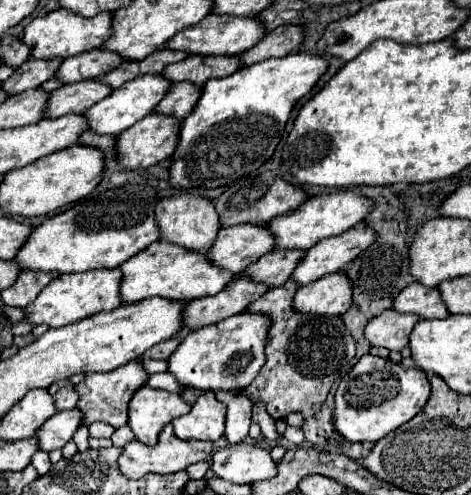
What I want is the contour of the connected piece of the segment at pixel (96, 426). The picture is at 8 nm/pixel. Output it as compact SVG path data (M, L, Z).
M94 422L88 428L90 428L92 438L110 438L114 434L114 428L110 424L104 424L104 422Z

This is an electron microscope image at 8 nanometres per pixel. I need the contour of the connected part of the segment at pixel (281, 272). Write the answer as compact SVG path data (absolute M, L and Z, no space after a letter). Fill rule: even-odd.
M272 250L264 254L258 262L248 266L244 274L256 282L264 282L268 286L280 286L292 276L292 270L298 266L304 254L306 254L304 250Z

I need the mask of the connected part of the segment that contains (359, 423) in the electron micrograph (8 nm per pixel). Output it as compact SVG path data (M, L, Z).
M366 354L336 390L334 428L348 442L376 442L414 418L428 402L430 382L420 368L402 368L388 358Z

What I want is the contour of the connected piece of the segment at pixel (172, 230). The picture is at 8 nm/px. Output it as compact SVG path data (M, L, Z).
M176 194L172 198L164 198L156 206L156 220L162 230L162 238L168 242L174 242L178 246L184 246L188 250L196 250L206 254L212 246L212 242L218 236L218 230L222 228L220 216L216 214L216 208L212 200L198 196L198 194Z

